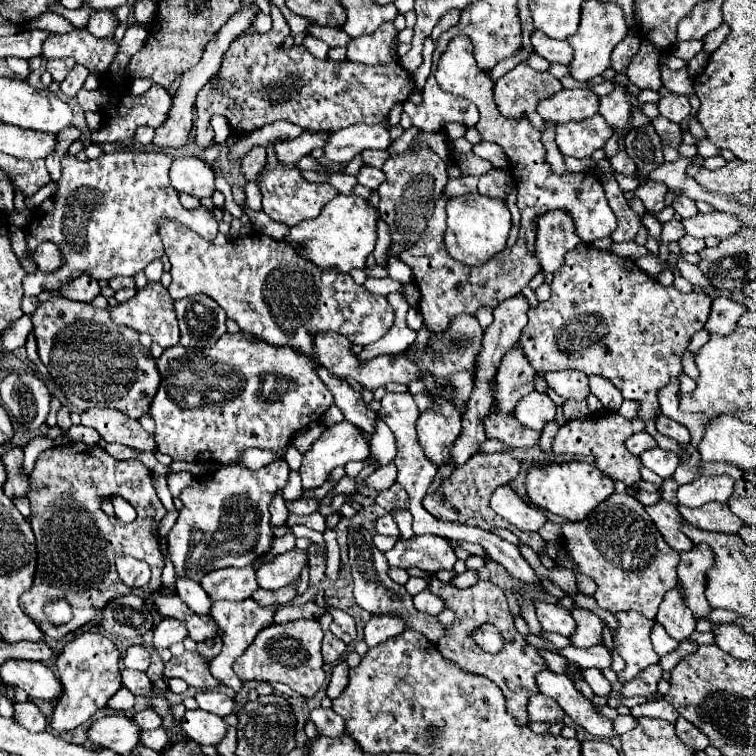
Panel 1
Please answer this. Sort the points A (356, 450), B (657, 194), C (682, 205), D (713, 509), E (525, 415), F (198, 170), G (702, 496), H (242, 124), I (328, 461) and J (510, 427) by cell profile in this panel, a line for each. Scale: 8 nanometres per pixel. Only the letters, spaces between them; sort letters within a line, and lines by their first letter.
A I
B
C
D
E
F
G
H
J

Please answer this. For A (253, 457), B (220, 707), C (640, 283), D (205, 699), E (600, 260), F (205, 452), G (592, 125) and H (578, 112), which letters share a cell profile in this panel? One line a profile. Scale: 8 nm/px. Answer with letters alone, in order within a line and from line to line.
A
B D
C E
F
G
H

